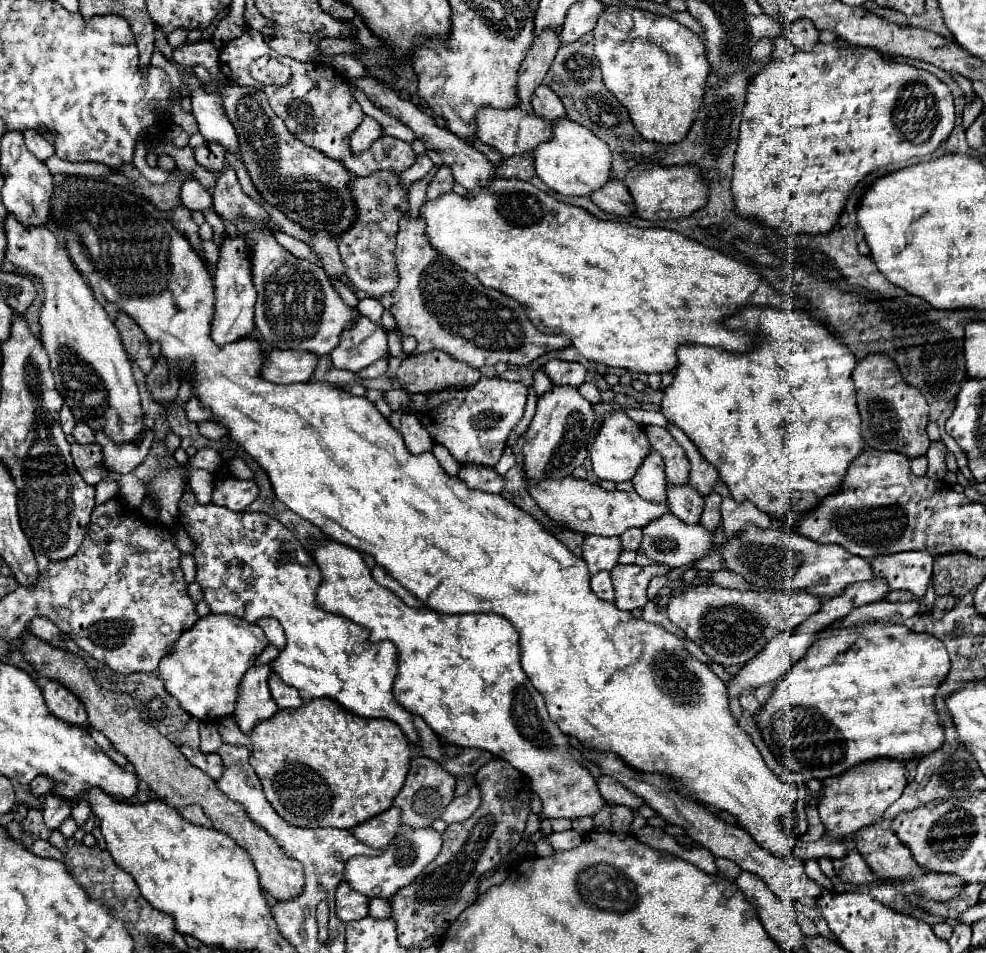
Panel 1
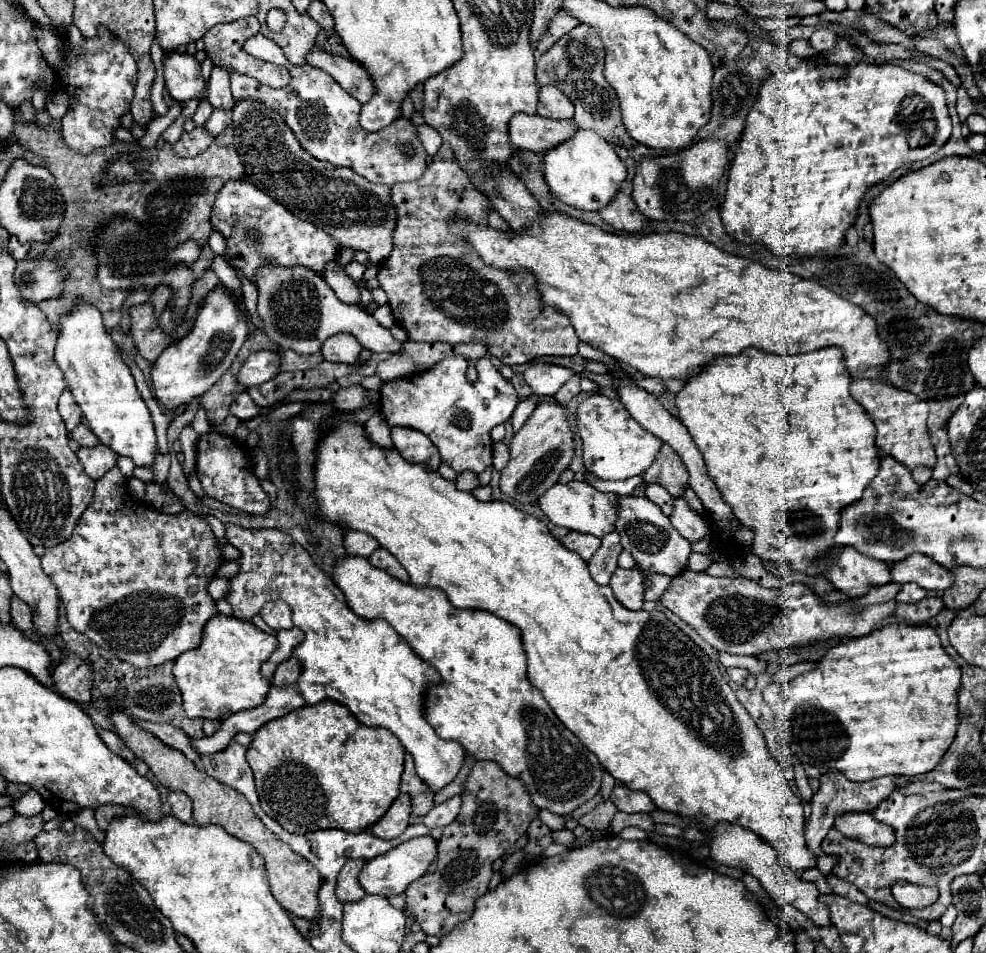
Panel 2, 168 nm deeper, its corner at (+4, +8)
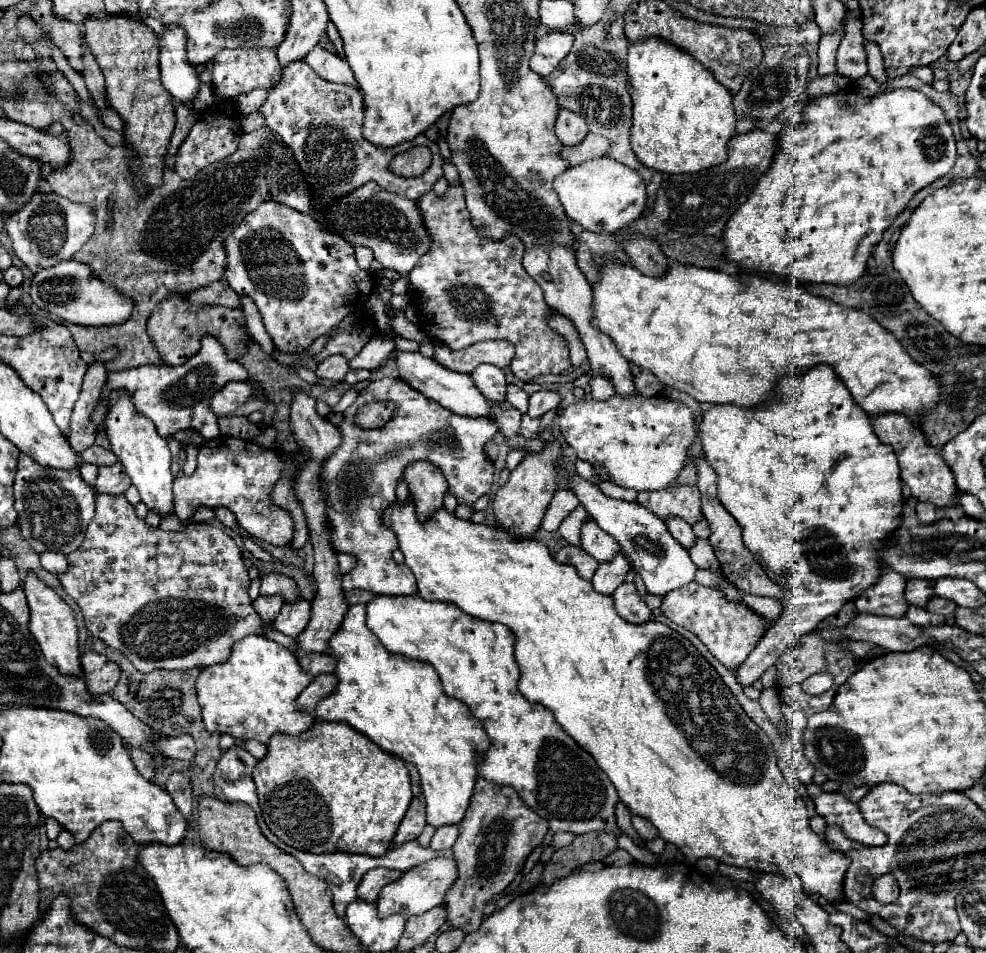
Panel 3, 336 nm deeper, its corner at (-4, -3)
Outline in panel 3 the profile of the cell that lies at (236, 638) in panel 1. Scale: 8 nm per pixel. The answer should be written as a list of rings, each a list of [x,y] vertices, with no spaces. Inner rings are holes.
[[[246,636],[232,646],[230,658],[222,664],[208,666],[196,680],[196,698],[202,708],[202,720],[208,732],[230,734],[242,740],[258,740],[266,744],[272,734],[300,734],[312,726],[314,718],[296,710],[296,696],[312,682],[310,674],[300,670],[300,664],[288,648],[264,638]]]

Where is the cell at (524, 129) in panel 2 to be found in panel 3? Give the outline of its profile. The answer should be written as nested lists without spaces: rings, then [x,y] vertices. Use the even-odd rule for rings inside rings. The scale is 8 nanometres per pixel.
[[[588,132],[588,136],[576,144],[576,146],[562,146],[560,156],[564,156],[564,160],[570,162],[570,166],[578,166],[590,158],[598,158],[604,156],[608,152],[608,140],[602,136],[596,136],[592,132]]]

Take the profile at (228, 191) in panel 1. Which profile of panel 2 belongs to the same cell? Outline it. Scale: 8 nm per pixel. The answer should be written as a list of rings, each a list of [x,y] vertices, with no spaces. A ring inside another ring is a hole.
[[[228,181],[224,189],[216,195],[214,211],[210,217],[212,227],[226,239],[228,247],[222,257],[228,261],[232,269],[236,269],[244,279],[256,285],[258,271],[264,265],[276,267],[308,267],[312,273],[324,277],[324,271],[330,261],[336,259],[340,251],[340,243],[314,227],[306,219],[298,219],[284,205],[256,189],[246,181]]]

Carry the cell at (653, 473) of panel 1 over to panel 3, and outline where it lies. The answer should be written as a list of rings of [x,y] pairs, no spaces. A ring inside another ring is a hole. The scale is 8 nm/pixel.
[[[668,518],[666,522],[668,526],[668,532],[684,546],[684,548],[690,548],[694,544],[694,532],[692,532],[692,526],[686,522],[686,520],[680,520],[680,518]]]

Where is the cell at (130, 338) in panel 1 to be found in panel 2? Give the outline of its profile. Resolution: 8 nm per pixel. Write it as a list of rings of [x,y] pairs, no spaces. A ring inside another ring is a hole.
[[[142,303],[142,305],[136,305],[130,309],[130,315],[132,315],[132,337],[134,337],[134,343],[136,343],[136,349],[140,351],[140,355],[154,363],[156,357],[168,347],[172,345],[172,337],[166,335],[160,325],[158,325],[158,319],[154,315],[154,305],[152,303]]]

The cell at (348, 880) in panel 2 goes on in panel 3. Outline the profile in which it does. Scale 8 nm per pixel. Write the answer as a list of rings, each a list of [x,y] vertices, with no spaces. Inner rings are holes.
[[[376,868],[376,870],[368,870],[364,874],[364,878],[360,880],[356,892],[358,892],[358,900],[364,900],[364,902],[376,902],[378,898],[378,892],[384,884],[392,882],[392,880],[398,880],[400,878],[400,870],[384,870],[384,868]]]

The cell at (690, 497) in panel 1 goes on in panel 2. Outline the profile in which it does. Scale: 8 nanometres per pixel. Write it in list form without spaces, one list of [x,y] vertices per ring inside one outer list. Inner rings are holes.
[[[682,497],[674,499],[674,513],[670,517],[670,523],[690,543],[696,543],[696,541],[704,539],[708,535],[708,531],[710,531],[708,523],[698,513],[694,513]]]

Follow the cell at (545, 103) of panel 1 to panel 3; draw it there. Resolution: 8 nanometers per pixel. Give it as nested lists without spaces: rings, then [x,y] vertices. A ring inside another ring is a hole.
[[[564,108],[558,112],[556,136],[562,144],[574,146],[574,144],[582,142],[586,132],[588,132],[588,126],[586,126],[586,120],[582,116],[576,116],[576,112],[568,112]]]

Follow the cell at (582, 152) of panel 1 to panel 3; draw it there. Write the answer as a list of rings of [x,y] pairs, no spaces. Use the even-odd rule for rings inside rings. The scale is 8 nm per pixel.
[[[610,156],[570,166],[566,172],[556,176],[554,190],[566,216],[590,232],[614,234],[636,220],[646,206],[646,186],[642,184],[642,176]]]

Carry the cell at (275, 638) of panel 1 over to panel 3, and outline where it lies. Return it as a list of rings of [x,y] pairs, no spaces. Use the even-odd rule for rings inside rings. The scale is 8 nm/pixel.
[[[300,600],[298,604],[284,604],[282,612],[274,620],[274,628],[290,638],[296,638],[308,624],[308,618],[310,618],[310,602]]]

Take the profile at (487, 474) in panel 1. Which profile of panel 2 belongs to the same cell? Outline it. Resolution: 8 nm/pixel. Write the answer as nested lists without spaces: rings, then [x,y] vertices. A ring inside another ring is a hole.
[[[462,473],[456,479],[456,489],[460,491],[472,491],[478,487],[478,477],[472,477],[472,473]]]

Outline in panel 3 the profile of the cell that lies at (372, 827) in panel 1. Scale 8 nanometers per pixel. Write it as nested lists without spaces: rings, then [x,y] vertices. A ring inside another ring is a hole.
[[[414,798],[410,802],[410,808],[406,810],[404,814],[404,820],[402,824],[398,826],[398,832],[394,836],[394,844],[400,846],[404,842],[410,842],[410,840],[416,840],[420,836],[420,832],[424,830],[426,826],[426,812],[424,812],[426,804],[424,804],[424,798]]]

